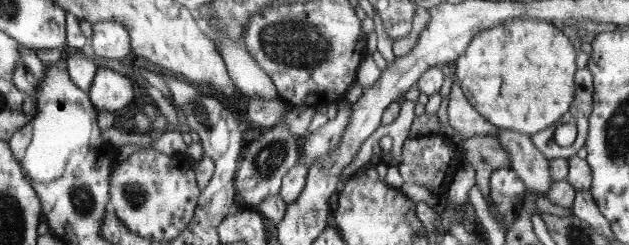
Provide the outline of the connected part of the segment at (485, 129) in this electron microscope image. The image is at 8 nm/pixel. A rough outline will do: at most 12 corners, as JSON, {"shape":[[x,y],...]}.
{"shape":[[457,83],[451,86],[447,114],[464,140],[499,134],[499,128],[473,108]]}

